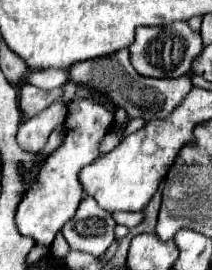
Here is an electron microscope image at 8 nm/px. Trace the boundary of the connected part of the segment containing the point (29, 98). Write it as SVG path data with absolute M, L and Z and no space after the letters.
M22 84L20 94L18 94L18 106L20 106L20 112L24 118L32 118L34 114L40 114L42 110L46 110L54 102L66 104L62 88L54 88L54 90L46 92L46 90L40 90L36 86Z

